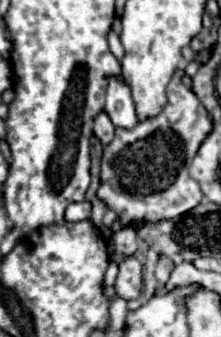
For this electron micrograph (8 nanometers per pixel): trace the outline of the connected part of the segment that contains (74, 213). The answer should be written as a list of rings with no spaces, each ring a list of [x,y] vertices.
[[[87,200],[69,204],[67,212],[65,212],[65,220],[67,222],[81,222],[81,220],[87,220],[89,216],[91,216],[91,204]]]

